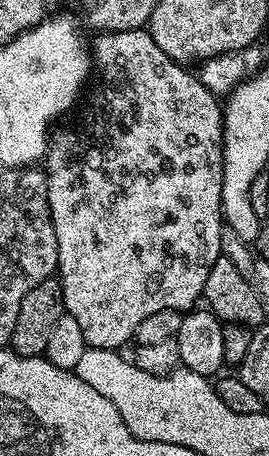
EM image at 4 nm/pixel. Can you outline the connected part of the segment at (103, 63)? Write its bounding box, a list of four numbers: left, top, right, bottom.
[43,28,225,349]

